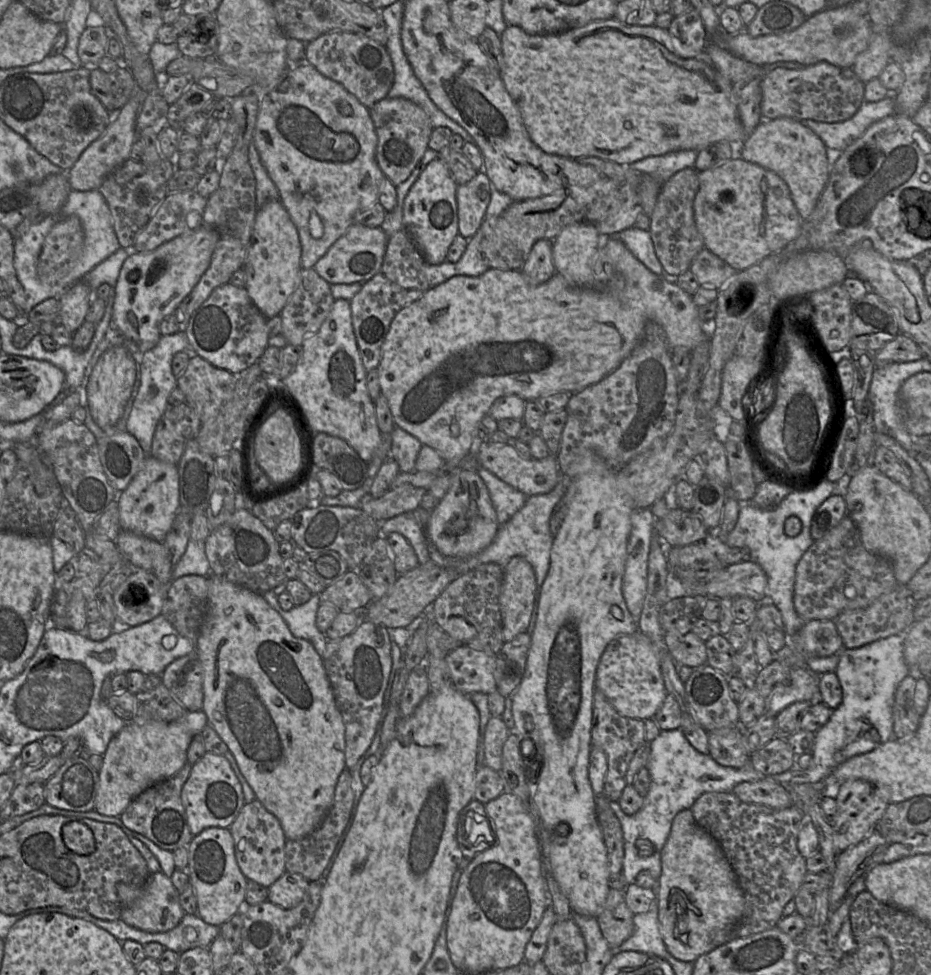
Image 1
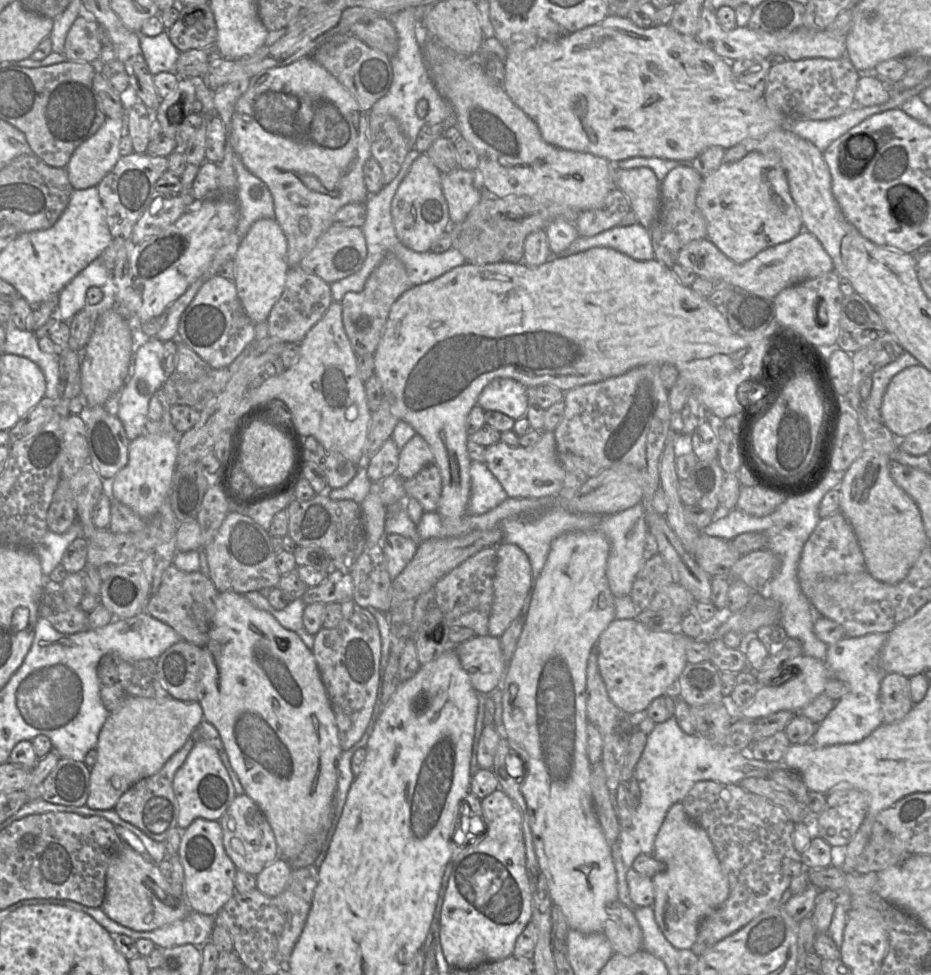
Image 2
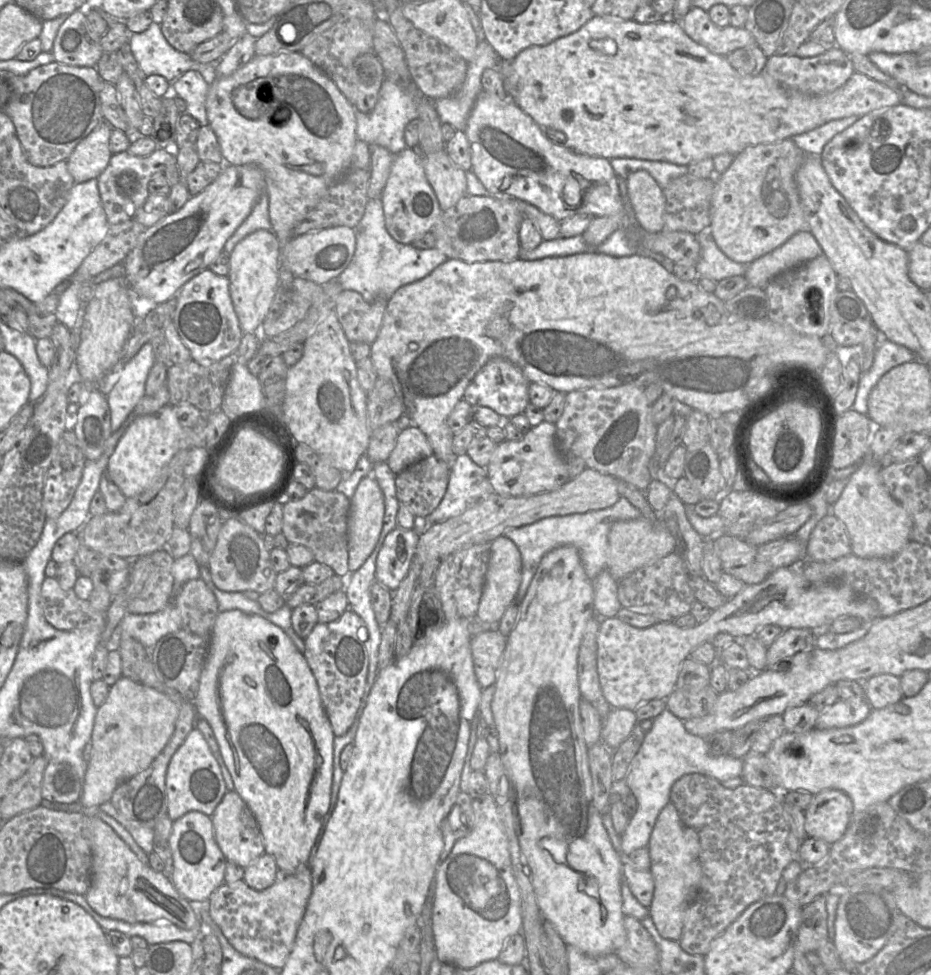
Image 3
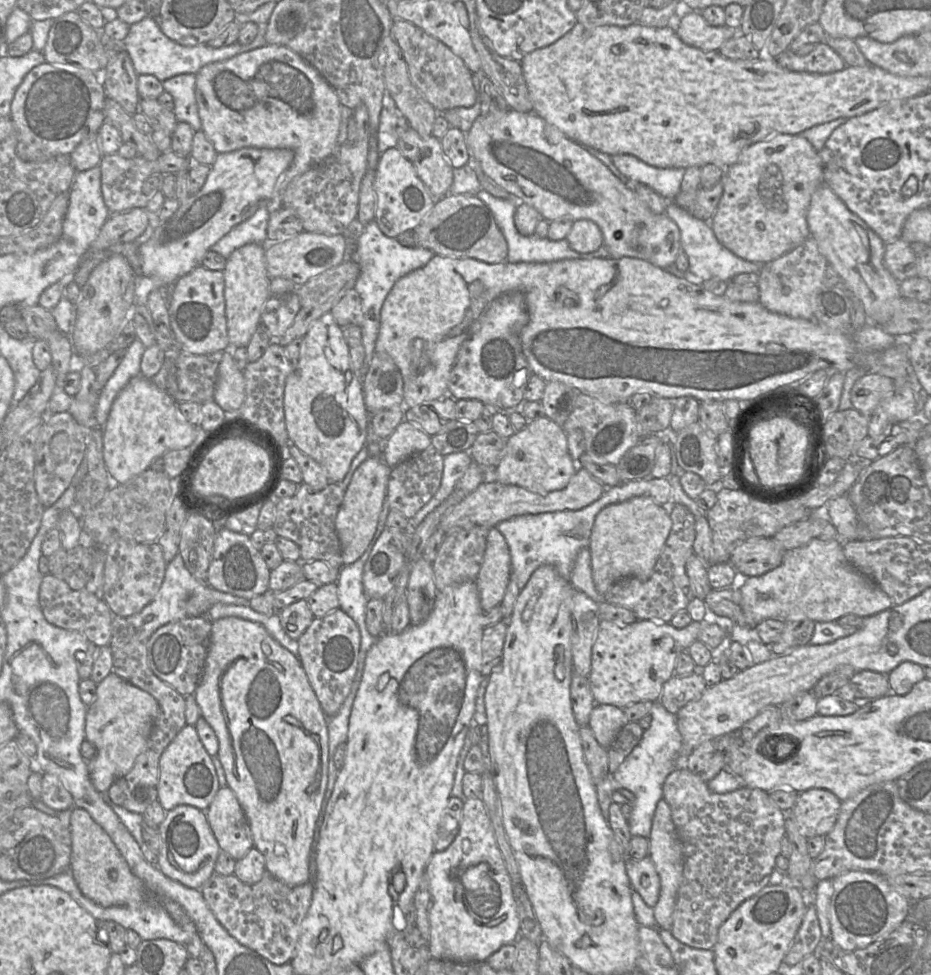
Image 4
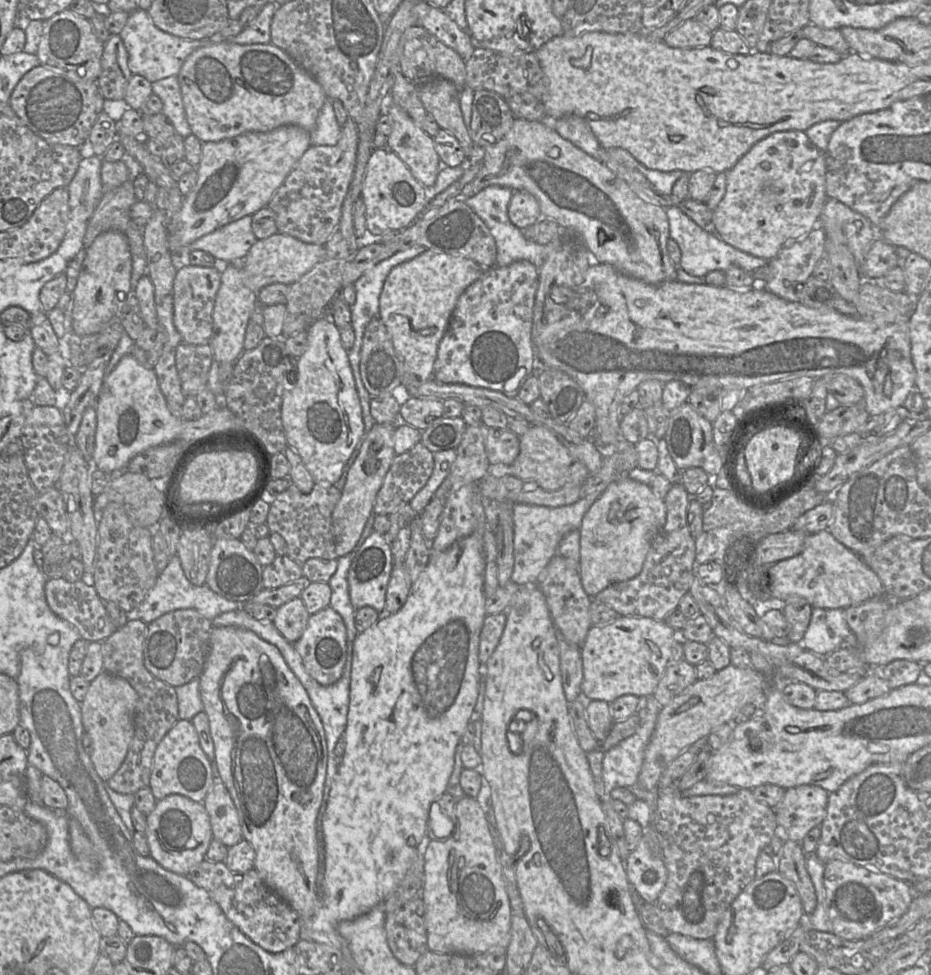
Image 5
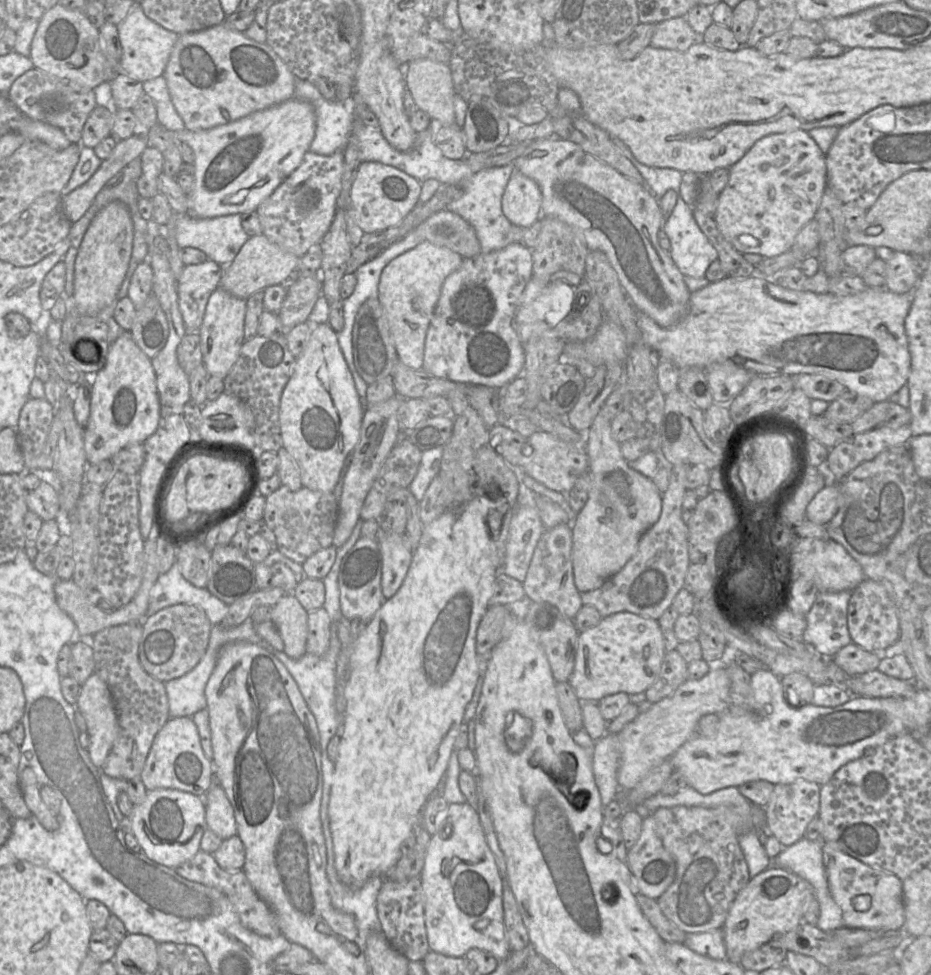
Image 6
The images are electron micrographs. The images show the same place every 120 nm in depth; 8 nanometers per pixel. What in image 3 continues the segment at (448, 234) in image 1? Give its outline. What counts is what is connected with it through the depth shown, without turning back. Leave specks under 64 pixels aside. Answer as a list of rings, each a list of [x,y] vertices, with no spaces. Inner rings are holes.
[[[406,147],[394,155],[380,199],[386,230],[395,241],[402,244],[411,244],[418,237],[431,231],[442,213],[436,195],[426,178],[422,155],[418,149]]]

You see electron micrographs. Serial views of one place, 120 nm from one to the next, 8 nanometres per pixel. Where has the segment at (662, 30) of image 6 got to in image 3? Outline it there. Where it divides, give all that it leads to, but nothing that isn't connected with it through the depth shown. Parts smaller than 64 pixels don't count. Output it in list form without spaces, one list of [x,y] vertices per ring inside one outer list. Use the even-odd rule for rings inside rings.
[[[692,7],[678,20],[685,33],[714,54],[727,56],[736,49],[756,44],[753,35],[743,26],[719,27],[712,22],[708,11]]]

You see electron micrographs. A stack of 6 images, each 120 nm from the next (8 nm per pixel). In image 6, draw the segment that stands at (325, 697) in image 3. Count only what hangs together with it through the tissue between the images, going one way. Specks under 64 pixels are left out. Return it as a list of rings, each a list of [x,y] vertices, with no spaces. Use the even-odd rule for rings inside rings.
[[[323,607],[308,612],[306,653],[318,657],[326,653],[330,644],[331,623],[332,620]]]

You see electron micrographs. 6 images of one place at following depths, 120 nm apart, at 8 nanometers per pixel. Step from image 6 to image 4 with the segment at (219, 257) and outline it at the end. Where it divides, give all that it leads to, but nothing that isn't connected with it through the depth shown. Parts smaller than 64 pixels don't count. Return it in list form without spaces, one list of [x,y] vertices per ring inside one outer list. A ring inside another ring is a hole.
[[[267,206],[259,208],[250,218],[234,226],[210,250],[228,259],[233,251],[246,244],[263,244],[267,239],[269,216]]]

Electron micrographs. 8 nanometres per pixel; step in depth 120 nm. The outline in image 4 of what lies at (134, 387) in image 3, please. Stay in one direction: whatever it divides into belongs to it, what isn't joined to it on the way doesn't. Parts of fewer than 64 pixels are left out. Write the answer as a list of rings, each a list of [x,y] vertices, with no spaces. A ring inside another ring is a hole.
[[[135,339],[126,349],[120,364],[102,388],[98,398],[95,418],[100,426],[104,426],[112,404],[121,390],[134,377],[141,375],[141,359],[146,347],[139,339]]]

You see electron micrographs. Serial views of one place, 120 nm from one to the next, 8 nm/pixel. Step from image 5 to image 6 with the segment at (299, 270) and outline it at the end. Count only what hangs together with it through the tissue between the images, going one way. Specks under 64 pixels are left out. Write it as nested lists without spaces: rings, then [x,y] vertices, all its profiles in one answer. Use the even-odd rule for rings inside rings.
[[[263,234],[251,236],[231,264],[223,268],[219,286],[238,298],[247,299],[253,293],[263,291],[268,286],[287,281],[297,267],[299,258],[283,250]]]

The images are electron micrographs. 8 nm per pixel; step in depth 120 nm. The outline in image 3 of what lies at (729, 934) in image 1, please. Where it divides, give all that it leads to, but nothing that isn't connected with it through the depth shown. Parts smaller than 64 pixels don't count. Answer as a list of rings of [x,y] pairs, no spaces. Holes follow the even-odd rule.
[[[669,802],[656,819],[647,849],[651,861],[650,872],[654,879],[649,916],[661,937],[678,942],[684,913],[699,893],[702,876],[699,836],[681,821],[677,809]]]

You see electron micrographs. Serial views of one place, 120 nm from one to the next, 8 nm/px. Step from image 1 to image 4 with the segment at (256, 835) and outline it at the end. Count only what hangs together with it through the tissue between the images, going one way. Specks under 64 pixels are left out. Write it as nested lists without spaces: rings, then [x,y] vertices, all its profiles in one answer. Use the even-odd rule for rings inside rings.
[[[229,786],[220,787],[205,811],[220,848],[236,860],[254,847],[246,815]]]

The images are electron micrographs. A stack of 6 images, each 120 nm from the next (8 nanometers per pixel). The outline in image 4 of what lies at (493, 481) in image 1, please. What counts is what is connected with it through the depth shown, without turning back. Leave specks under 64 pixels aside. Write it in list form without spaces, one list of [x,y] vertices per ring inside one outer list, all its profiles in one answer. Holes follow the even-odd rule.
[[[469,452],[451,453],[443,457],[444,467],[440,487],[431,500],[417,512],[414,518],[410,519],[414,526],[420,524],[431,511],[452,493],[456,483],[473,461]]]

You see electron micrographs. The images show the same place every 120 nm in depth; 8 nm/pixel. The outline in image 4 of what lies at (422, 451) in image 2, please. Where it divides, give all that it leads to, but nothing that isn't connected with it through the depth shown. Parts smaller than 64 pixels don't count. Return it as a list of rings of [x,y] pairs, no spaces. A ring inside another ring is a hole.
[[[402,420],[394,432],[384,441],[383,461],[393,468],[406,458],[431,445],[431,436],[417,425]]]

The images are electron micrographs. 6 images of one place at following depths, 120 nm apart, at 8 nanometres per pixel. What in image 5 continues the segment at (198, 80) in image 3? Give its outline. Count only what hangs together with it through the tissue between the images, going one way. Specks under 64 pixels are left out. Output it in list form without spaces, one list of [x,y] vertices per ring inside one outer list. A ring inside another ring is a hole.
[[[170,76],[152,83],[152,92],[163,104],[162,113],[170,120],[177,134],[186,139],[192,134],[188,124],[180,84],[177,76]]]

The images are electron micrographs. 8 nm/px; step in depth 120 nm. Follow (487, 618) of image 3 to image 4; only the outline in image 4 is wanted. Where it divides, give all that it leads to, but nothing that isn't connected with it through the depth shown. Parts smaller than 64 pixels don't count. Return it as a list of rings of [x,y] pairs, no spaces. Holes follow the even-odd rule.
[[[492,527],[488,532],[484,559],[475,581],[484,612],[501,604],[511,571],[511,557],[507,542],[500,531]]]

